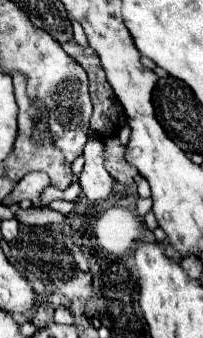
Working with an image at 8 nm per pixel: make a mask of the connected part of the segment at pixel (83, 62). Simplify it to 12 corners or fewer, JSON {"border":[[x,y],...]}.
{"border":[[74,40],[62,48],[86,70],[94,104],[90,128],[118,134],[126,116],[96,52]]}

